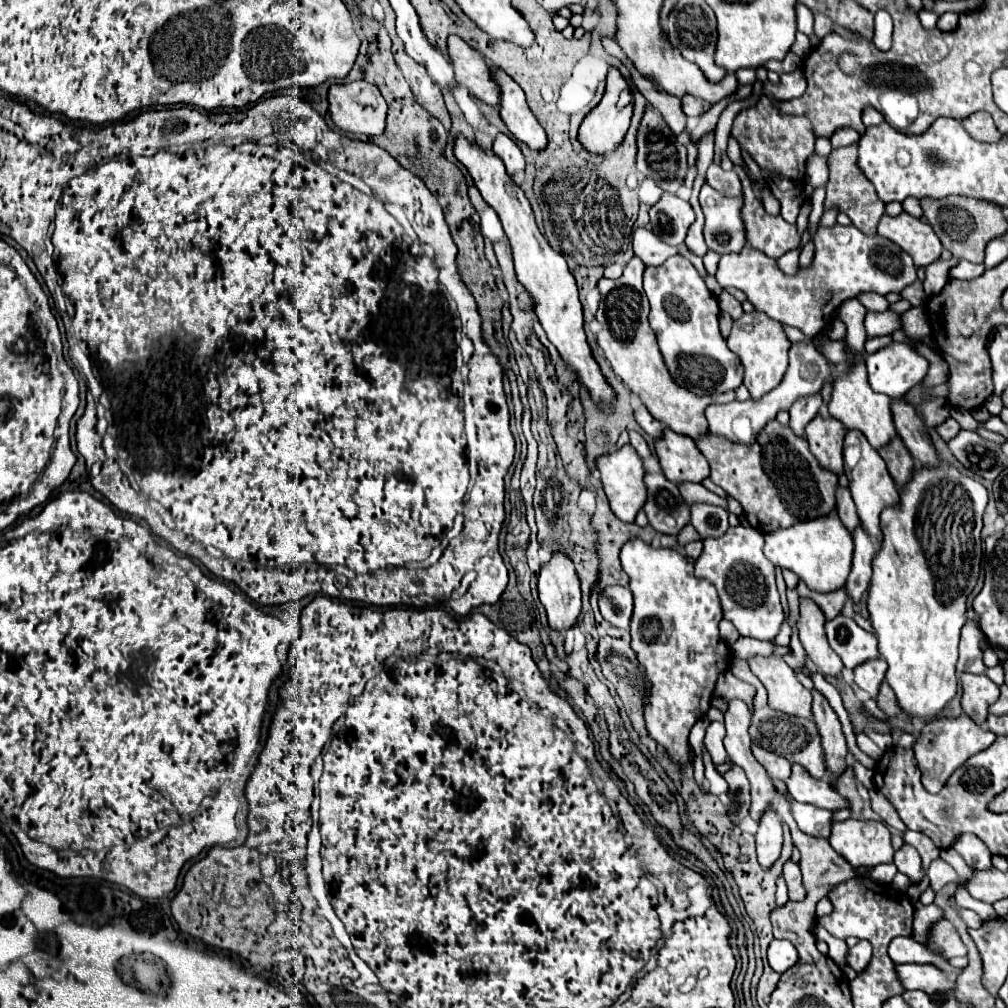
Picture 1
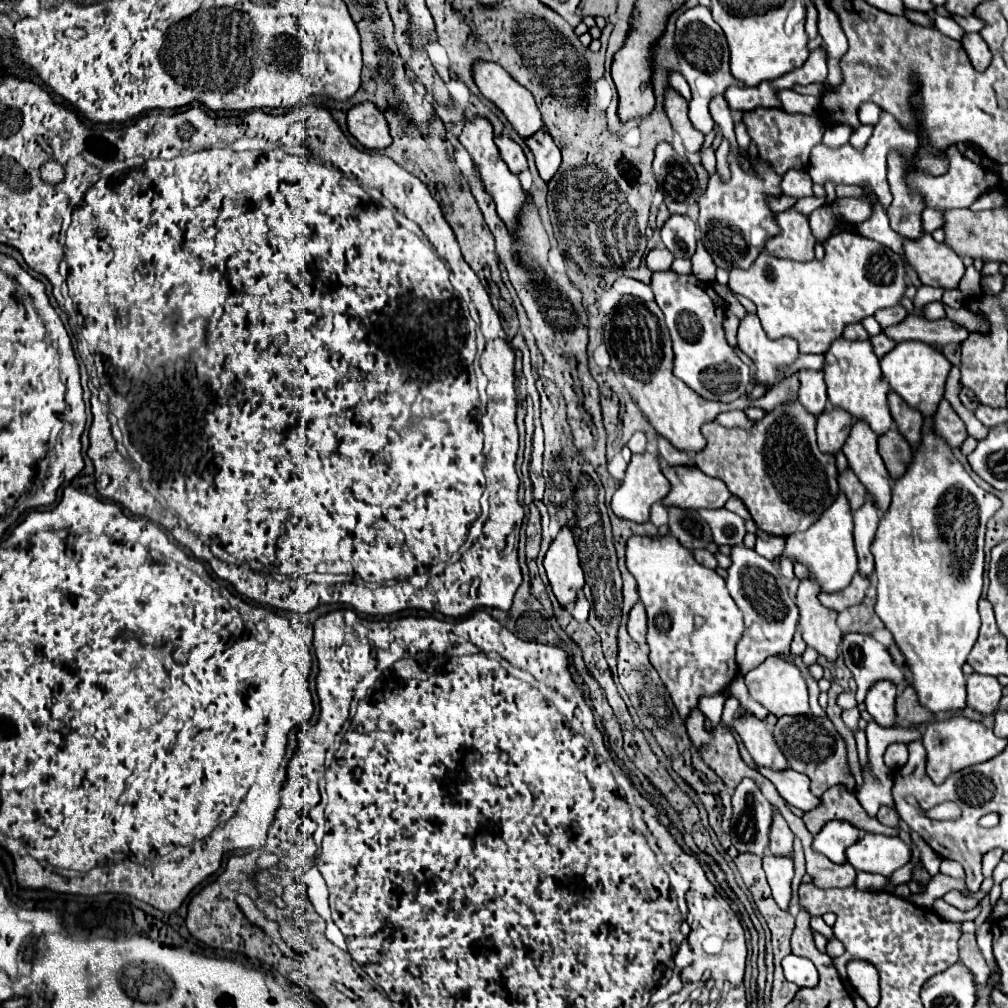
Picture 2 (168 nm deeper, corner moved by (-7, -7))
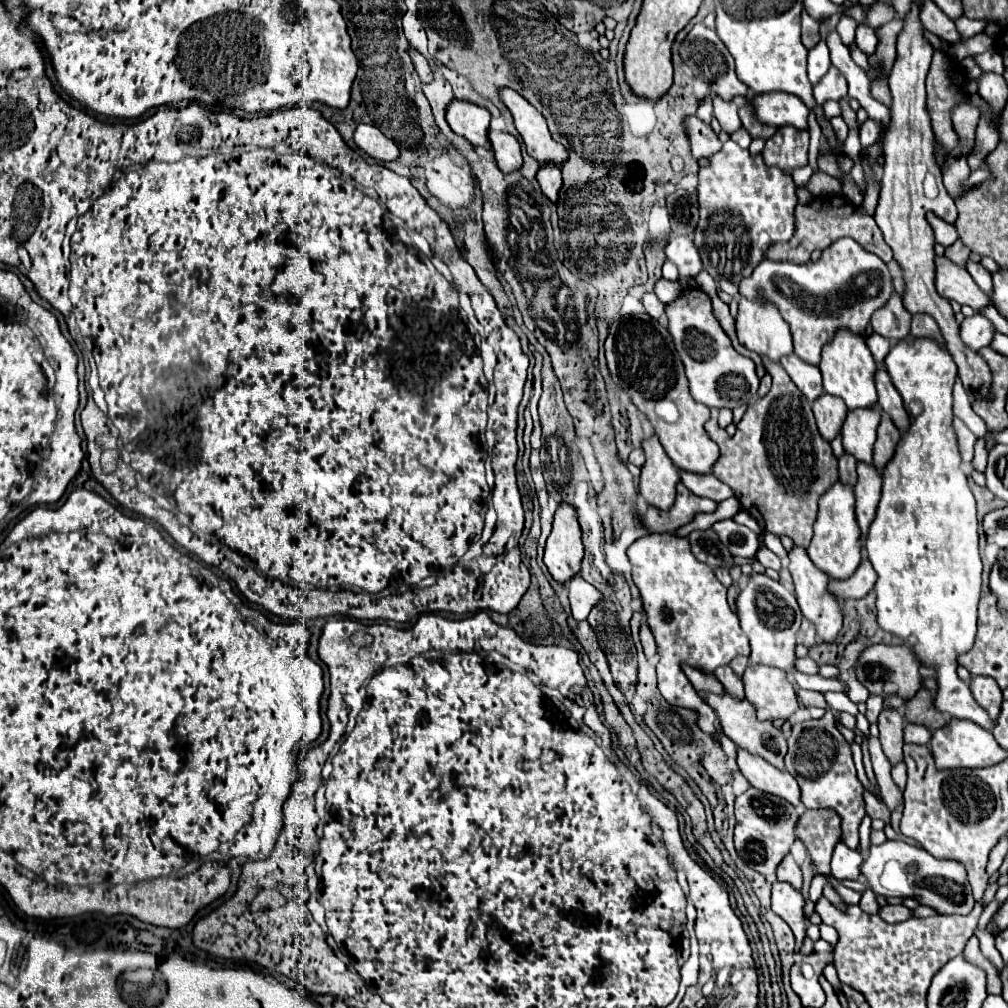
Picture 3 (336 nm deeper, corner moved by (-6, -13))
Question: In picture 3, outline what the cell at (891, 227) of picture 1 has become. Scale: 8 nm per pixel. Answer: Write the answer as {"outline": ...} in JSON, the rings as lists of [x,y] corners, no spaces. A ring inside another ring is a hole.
{"outline":[[[937,256],[935,266],[937,266],[935,284],[937,284],[939,296],[945,296],[947,300],[955,300],[961,306],[967,304],[977,314],[991,304],[991,298],[987,294],[983,294],[983,290],[979,290],[979,286],[975,286],[971,274],[967,270],[963,270],[963,266],[953,264],[945,256]]]}

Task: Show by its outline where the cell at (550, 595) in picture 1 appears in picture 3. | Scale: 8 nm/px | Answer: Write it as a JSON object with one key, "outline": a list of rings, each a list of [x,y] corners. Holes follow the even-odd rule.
{"outline":[[[561,502],[553,518],[553,530],[545,544],[545,564],[557,582],[569,582],[581,568],[583,544],[575,506]]]}

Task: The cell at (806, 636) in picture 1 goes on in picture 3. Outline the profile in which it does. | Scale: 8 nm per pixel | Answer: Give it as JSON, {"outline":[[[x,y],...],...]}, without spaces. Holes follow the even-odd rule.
{"outline":[[[793,546],[789,550],[789,572],[791,572],[793,582],[795,582],[795,596],[797,596],[797,602],[799,602],[803,616],[815,624],[817,636],[823,642],[833,642],[841,630],[843,616],[841,616],[841,606],[839,606],[837,598],[831,596],[827,590],[827,582],[829,582],[827,574],[823,574],[823,570],[819,570],[811,562],[811,558],[807,558],[805,548],[801,548],[801,546]]]}

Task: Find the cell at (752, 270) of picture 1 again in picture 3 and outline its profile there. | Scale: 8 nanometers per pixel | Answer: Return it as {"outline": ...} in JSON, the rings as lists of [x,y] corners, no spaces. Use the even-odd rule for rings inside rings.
{"outline":[[[841,238],[835,244],[831,244],[829,248],[825,248],[823,254],[821,254],[821,258],[817,262],[793,264],[793,262],[773,262],[773,260],[765,258],[755,268],[755,272],[741,282],[739,294],[747,296],[747,298],[755,298],[755,294],[757,294],[759,288],[779,308],[783,320],[789,324],[791,336],[793,336],[795,354],[801,360],[811,362],[811,364],[819,362],[823,344],[829,342],[829,338],[833,338],[833,334],[839,328],[849,328],[853,334],[863,334],[865,326],[869,324],[871,314],[875,310],[879,310],[889,300],[889,296],[893,294],[893,284],[891,284],[891,274],[887,270],[887,264],[881,262],[879,258],[875,258],[875,254],[865,252],[851,238]]]}

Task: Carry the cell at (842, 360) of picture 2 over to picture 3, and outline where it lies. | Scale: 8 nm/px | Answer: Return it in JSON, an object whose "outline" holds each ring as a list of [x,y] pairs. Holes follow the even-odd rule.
{"outline":[[[847,328],[837,330],[835,336],[823,346],[819,370],[823,374],[825,392],[831,394],[831,396],[843,398],[843,402],[847,404],[849,410],[869,408],[869,406],[873,406],[877,402],[877,390],[875,390],[875,382],[873,382],[877,364],[873,360],[871,350],[867,348],[863,336],[849,334]]]}

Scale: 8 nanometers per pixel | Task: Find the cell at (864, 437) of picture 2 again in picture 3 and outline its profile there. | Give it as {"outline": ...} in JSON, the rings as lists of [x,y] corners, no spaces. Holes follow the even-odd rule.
{"outline":[[[881,408],[875,410],[849,410],[843,424],[843,446],[857,460],[871,464],[873,462],[873,444],[875,432],[879,426]]]}

